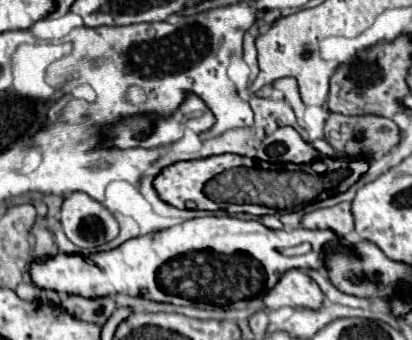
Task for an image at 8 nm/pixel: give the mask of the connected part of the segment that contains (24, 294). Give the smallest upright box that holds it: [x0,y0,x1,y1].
[17,283,41,301]

